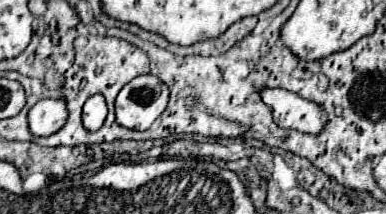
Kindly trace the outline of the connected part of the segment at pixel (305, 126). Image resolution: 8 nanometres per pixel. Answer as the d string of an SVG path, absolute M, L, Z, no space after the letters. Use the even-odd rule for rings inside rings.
M261 88L261 100L273 110L273 120L281 128L291 128L307 134L319 134L327 122L325 112L293 92L279 88Z

